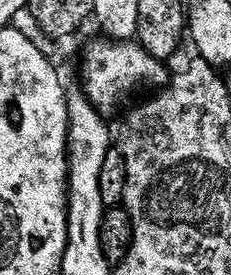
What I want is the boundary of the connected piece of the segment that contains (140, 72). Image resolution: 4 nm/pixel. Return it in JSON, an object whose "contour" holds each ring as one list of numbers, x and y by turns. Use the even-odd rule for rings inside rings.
{"contour":[[98,38,84,49,83,64,79,71,83,74,81,86,87,100,96,107,100,115,111,117,135,90,150,92,152,89,166,87,169,70,167,71,168,64,164,60,153,57,137,41]]}

